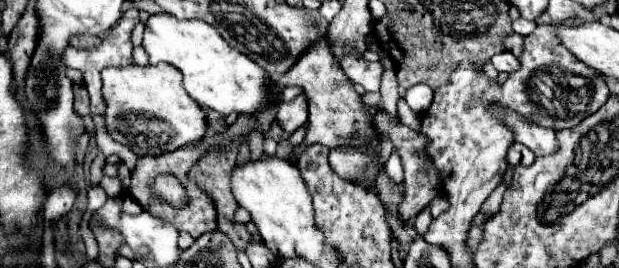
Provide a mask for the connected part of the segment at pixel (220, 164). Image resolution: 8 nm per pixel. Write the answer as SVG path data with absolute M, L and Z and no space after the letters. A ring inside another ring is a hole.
M230 145L230 147L224 149L224 153L220 153L220 151L218 151L218 153L216 153L216 151L208 153L204 159L200 159L200 161L190 169L188 177L190 177L194 183L198 183L198 187L204 189L204 191L214 199L216 211L218 211L218 229L220 229L222 233L226 233L226 235L232 239L232 243L234 243L234 247L236 247L238 251L246 251L246 247L250 245L250 241L252 241L254 237L246 231L246 225L234 223L234 213L236 213L236 209L238 209L240 205L238 205L238 201L234 201L234 197L232 197L230 177L228 177L228 173L232 171L232 165L236 165L236 153L238 153L236 147L238 147L238 145Z

